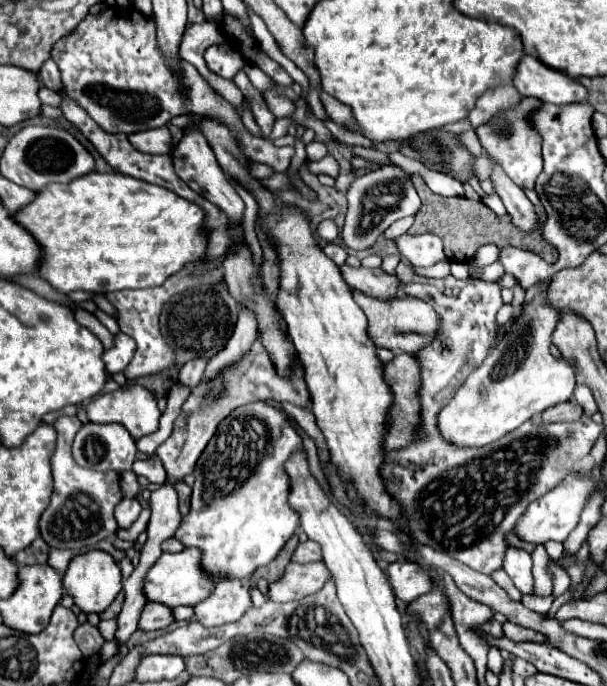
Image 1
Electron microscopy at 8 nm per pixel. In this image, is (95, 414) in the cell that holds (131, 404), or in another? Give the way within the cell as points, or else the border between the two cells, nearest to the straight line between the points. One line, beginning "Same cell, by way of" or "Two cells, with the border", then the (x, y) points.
Same cell, by way of (113, 413)

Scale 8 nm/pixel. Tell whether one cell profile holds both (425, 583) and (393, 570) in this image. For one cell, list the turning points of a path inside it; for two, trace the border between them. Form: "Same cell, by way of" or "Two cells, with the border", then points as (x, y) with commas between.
Same cell, by way of (409, 585)

